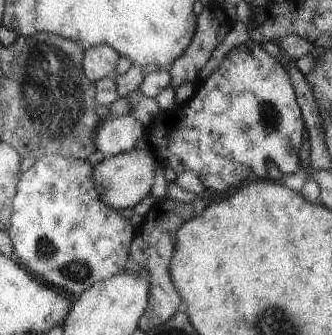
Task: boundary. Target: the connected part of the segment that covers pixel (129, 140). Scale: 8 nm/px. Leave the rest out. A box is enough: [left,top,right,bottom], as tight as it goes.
[94,114,143,158]

